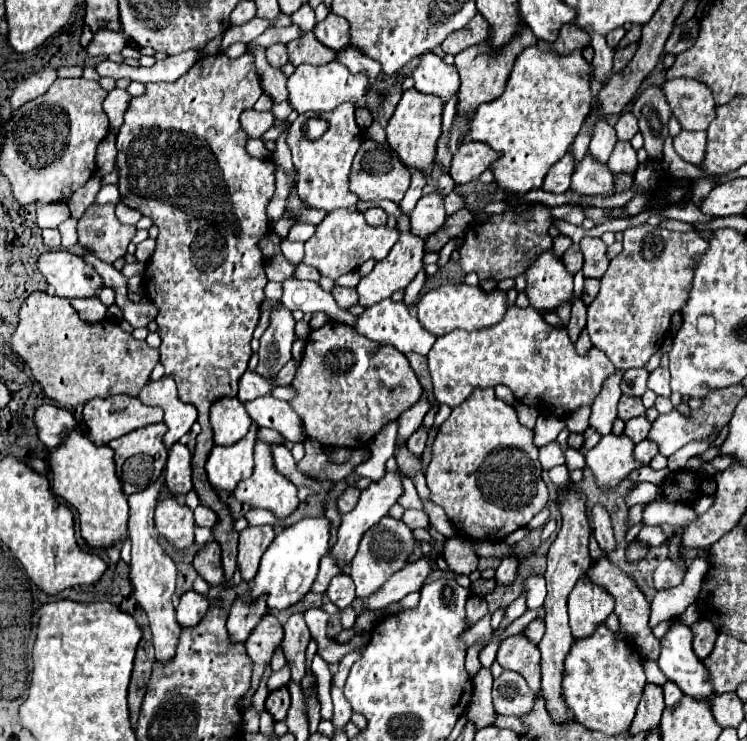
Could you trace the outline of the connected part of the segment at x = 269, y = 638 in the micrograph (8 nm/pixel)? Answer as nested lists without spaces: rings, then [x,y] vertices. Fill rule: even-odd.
[[[270,613],[262,617],[258,627],[248,637],[246,651],[248,651],[248,657],[252,659],[252,681],[250,681],[250,691],[246,691],[244,697],[240,699],[240,709],[242,711],[250,705],[250,699],[252,699],[252,695],[256,693],[256,689],[262,681],[264,669],[270,665],[270,659],[272,659],[274,651],[280,647],[282,637],[284,637],[282,625]]]

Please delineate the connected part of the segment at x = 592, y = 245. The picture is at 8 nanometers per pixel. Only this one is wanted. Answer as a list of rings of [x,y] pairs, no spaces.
[[[584,237],[580,241],[580,251],[584,256],[584,264],[582,267],[582,273],[584,277],[594,277],[594,279],[600,279],[606,269],[608,269],[608,263],[610,259],[606,257],[606,245],[600,237]]]

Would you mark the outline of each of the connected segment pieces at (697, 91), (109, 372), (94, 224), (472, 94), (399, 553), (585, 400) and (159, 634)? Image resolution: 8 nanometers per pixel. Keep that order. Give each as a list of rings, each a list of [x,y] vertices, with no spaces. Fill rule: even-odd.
[[[670,79],[662,87],[670,111],[686,131],[706,131],[716,117],[712,91],[694,79]]]
[[[40,291],[32,293],[20,309],[20,323],[12,337],[12,349],[28,363],[32,377],[42,385],[46,397],[54,399],[64,407],[74,407],[94,397],[112,397],[120,393],[138,395],[140,389],[148,383],[148,377],[160,359],[158,349],[150,347],[146,341],[134,339],[130,333],[122,331],[120,325],[114,325],[108,319],[96,325],[88,325],[76,315],[68,299],[52,297]]]
[[[90,205],[86,213],[78,221],[78,243],[86,249],[96,253],[102,261],[116,261],[126,255],[126,247],[132,241],[136,229],[130,225],[122,225],[114,215],[114,205]]]
[[[524,25],[520,29],[520,35],[516,35],[514,41],[510,41],[510,45],[506,45],[500,53],[492,53],[490,45],[486,45],[486,43],[468,47],[468,49],[464,49],[464,53],[458,53],[456,55],[456,69],[460,73],[462,85],[460,85],[460,91],[458,91],[458,107],[456,107],[458,111],[456,111],[456,115],[464,115],[464,117],[468,117],[468,121],[472,121],[476,109],[482,103],[488,103],[488,101],[494,101],[496,97],[500,97],[504,93],[504,85],[506,85],[508,73],[514,65],[514,59],[520,55],[522,49],[532,47],[536,43],[538,43],[536,35]]]
[[[384,515],[374,527],[370,527],[364,533],[364,537],[360,541],[360,547],[358,547],[358,553],[352,559],[352,573],[350,573],[350,577],[352,577],[354,585],[356,585],[356,595],[358,597],[368,597],[374,591],[378,591],[378,587],[382,587],[384,581],[390,575],[394,575],[396,571],[400,571],[406,565],[408,555],[410,555],[412,549],[414,549],[414,535],[412,535],[412,531],[400,519]]]
[[[508,307],[504,319],[480,331],[452,331],[436,339],[428,353],[434,397],[448,407],[460,405],[474,389],[506,385],[514,397],[536,407],[540,413],[552,413],[566,419],[582,405],[592,405],[602,389],[604,377],[614,373],[606,353],[592,347],[588,355],[578,355],[568,333],[552,327],[532,307]]]
[[[164,473],[148,485],[148,489],[142,489],[136,495],[128,497],[130,503],[130,521],[128,521],[128,537],[132,541],[132,565],[130,565],[130,577],[136,587],[136,601],[146,611],[150,619],[150,629],[154,637],[154,649],[156,649],[156,661],[168,663],[172,661],[178,645],[180,625],[176,621],[176,611],[172,605],[172,593],[176,585],[176,565],[170,559],[170,555],[162,549],[158,541],[158,533],[154,529],[154,509],[158,503],[158,493],[164,485]]]

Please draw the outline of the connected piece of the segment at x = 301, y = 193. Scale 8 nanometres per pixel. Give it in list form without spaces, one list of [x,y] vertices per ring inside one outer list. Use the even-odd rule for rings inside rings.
[[[340,105],[332,113],[304,113],[290,125],[288,131],[288,145],[292,149],[294,167],[298,169],[298,197],[312,205],[314,209],[334,211],[334,209],[356,209],[358,197],[348,189],[348,175],[352,167],[352,159],[360,147],[362,131],[354,121],[354,105]],[[312,119],[324,119],[328,129],[318,137],[312,139],[308,135],[308,125]]]

